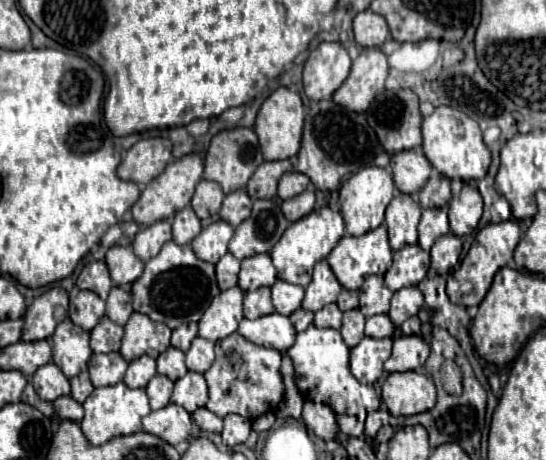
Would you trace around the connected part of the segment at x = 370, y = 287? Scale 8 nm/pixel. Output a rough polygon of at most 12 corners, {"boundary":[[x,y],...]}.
{"boundary":[[384,276],[360,286],[360,310],[366,318],[390,310],[392,290]]}

